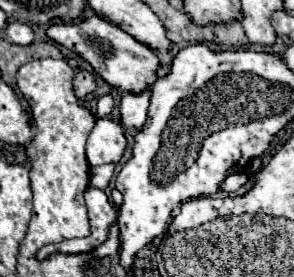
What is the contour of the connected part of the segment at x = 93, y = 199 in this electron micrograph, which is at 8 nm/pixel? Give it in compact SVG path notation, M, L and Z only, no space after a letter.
M93 186L87 196L87 204L89 204L91 234L87 238L73 238L73 240L63 240L63 242L45 245L37 252L37 258L47 258L53 252L63 252L63 254L93 252L97 246L101 246L105 242L107 230L117 220L119 210L103 190L93 188Z

